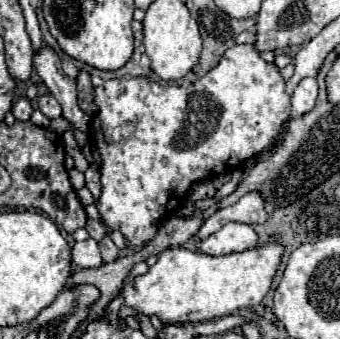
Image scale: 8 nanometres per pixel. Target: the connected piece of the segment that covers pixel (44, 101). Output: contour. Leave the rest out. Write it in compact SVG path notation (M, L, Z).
M52 94L42 96L42 98L38 100L38 108L40 108L42 114L48 116L48 118L58 118L58 116L62 114L62 108L60 108L58 100L56 100Z

